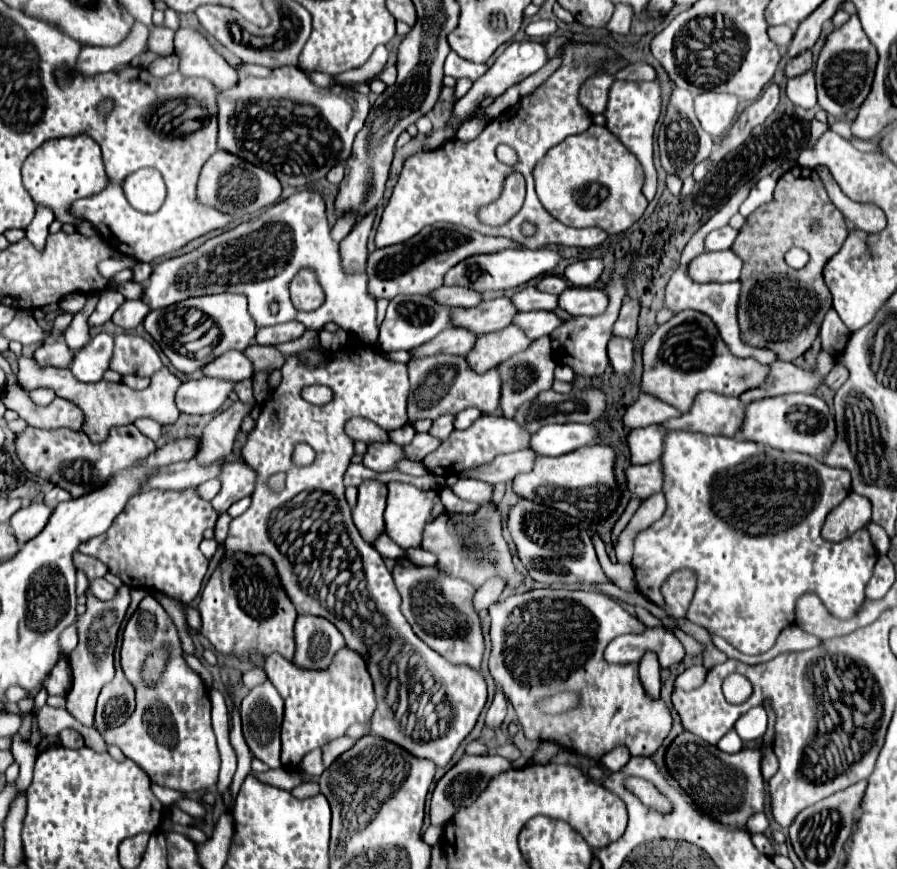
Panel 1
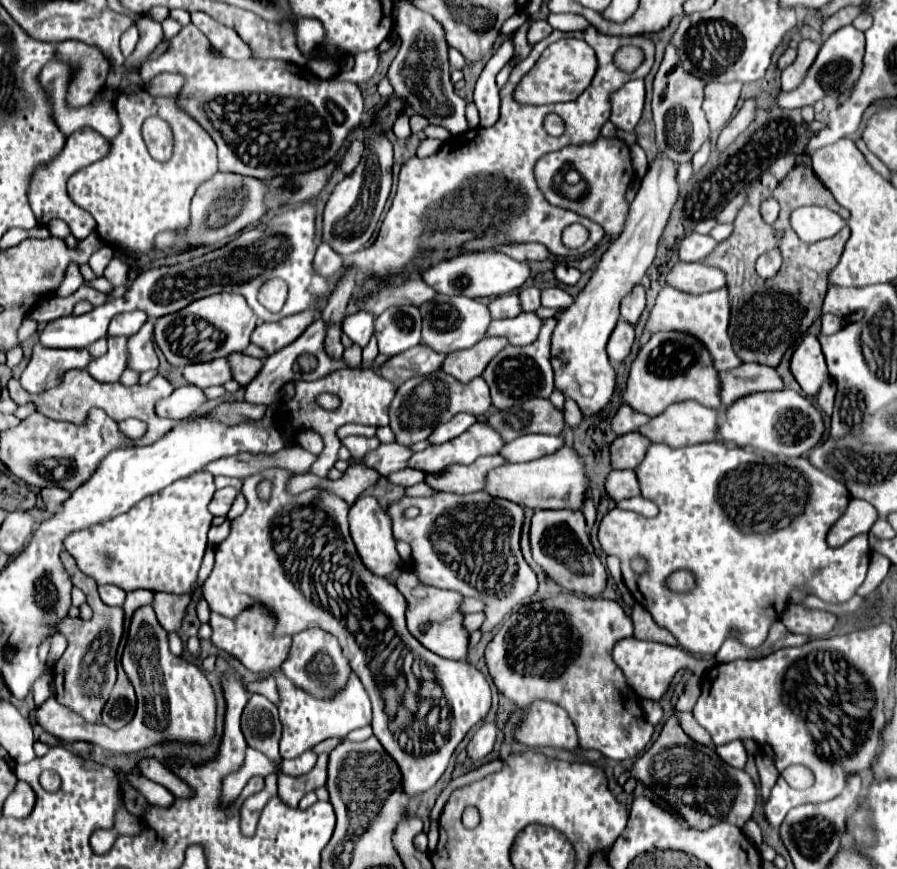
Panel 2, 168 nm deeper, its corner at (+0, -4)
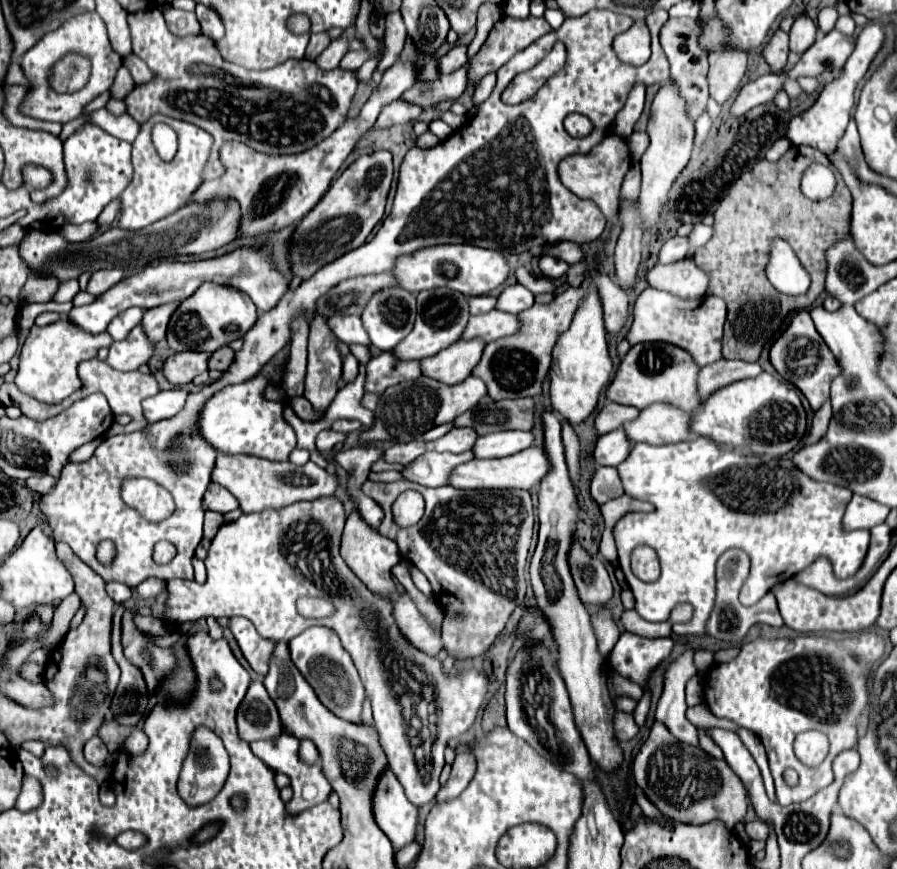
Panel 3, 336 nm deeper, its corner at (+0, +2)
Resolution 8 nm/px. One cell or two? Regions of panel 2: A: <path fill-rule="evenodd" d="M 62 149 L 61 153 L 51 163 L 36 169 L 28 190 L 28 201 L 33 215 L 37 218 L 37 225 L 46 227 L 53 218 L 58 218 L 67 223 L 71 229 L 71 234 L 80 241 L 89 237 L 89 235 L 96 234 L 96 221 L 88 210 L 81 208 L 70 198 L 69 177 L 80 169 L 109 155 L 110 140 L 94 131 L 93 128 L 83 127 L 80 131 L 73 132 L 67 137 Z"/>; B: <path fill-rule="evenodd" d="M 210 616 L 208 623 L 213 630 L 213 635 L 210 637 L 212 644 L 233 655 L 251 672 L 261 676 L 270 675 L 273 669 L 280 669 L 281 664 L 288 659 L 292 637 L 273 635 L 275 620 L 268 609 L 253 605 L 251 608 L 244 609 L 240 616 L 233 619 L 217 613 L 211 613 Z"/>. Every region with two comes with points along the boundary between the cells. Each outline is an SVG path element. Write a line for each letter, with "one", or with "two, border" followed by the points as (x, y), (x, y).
A: one
B: one

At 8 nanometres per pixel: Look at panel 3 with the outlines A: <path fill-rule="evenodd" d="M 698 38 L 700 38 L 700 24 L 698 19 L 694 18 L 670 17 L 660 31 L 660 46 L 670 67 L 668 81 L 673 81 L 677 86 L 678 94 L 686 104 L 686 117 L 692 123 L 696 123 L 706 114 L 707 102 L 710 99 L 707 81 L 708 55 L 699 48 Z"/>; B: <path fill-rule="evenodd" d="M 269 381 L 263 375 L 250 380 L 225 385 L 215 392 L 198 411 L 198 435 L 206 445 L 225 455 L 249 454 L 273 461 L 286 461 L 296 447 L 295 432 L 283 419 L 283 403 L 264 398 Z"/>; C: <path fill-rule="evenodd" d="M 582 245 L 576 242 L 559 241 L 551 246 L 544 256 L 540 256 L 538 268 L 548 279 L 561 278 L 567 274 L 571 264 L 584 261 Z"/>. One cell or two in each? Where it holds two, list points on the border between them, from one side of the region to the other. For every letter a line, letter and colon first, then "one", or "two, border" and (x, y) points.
A: one
B: one
C: two, border (545, 255), (558, 257), (570, 264)

